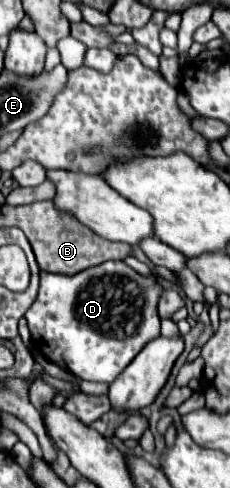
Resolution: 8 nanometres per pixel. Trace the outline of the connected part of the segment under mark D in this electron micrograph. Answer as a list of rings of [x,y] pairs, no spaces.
[[[104,262],[94,268],[86,268],[74,276],[42,272],[40,274],[40,292],[32,308],[26,312],[28,328],[32,334],[32,346],[48,356],[58,366],[66,368],[74,376],[90,382],[106,382],[112,384],[122,370],[134,360],[134,356],[160,334],[160,318],[158,318],[158,298],[162,286],[154,276],[146,278],[134,272],[124,262]]]

